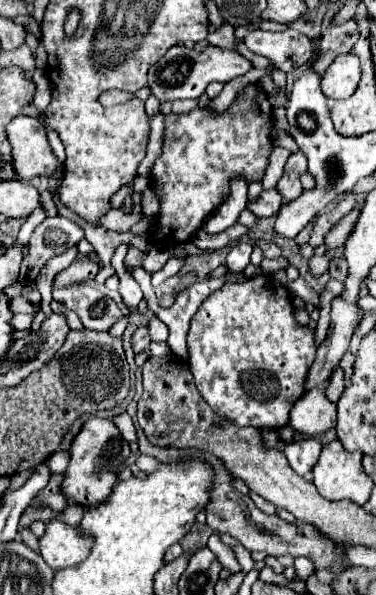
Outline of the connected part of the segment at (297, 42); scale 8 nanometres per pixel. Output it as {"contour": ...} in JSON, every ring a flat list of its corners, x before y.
{"contour":[[256,28,248,32,244,42,248,50,266,56,282,72,290,72,294,66,300,66,312,58,310,38,294,28,288,28,284,32,264,32]]}

